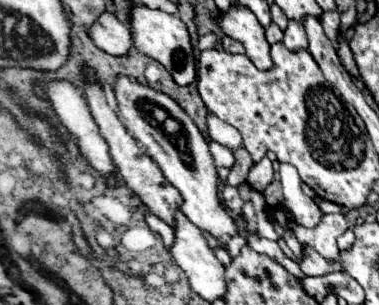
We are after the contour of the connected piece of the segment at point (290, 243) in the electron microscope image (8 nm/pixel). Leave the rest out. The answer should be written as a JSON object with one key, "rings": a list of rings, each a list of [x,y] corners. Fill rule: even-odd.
{"rings":[[[290,230],[285,231],[283,238],[287,246],[291,249],[293,254],[296,256],[296,258],[300,259],[303,255],[302,244],[296,239],[293,232]]]}

